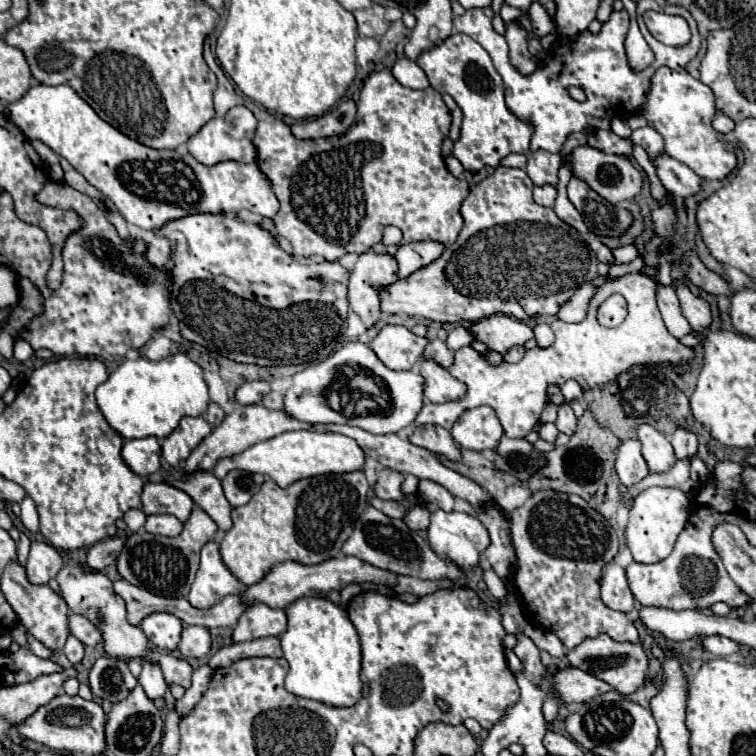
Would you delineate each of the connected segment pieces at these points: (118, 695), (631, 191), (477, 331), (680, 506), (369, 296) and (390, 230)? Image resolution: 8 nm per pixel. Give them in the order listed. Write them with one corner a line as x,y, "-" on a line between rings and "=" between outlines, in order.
98,657
90,669
90,689
96,697
120,703
138,685
128,663
118,657
=
580,145
574,149
574,163
572,163
572,173
582,179
588,187
592,187
600,197
610,201
612,205
620,201
628,201
636,197
642,189
642,173
632,165
628,157
622,155
606,155
590,145
=
490,315
484,317
468,327
476,341
482,341
488,349
506,353
516,345
524,345
528,339
534,337
532,329
518,319
508,315
=
650,487
646,493
638,493
634,497
634,505
630,509
630,521
626,527
626,545
638,563
658,563
666,559
680,531
684,529
690,515
690,499
686,493
674,487
=
362,253
348,283
348,297
354,313
362,319
362,323
370,329
376,325
380,311
378,293
390,287
396,275
396,261
392,255
374,255
=
386,227
384,229
384,237
382,237
382,243
384,245
400,245
404,239
402,239
402,231
398,227

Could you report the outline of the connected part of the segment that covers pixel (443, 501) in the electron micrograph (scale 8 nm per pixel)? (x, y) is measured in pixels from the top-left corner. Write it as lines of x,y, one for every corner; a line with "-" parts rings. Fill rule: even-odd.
422,479
420,485
418,485
418,495
422,497
422,501
426,505
430,505
434,509
436,507
442,509
442,511
452,511
454,509
454,495
434,481

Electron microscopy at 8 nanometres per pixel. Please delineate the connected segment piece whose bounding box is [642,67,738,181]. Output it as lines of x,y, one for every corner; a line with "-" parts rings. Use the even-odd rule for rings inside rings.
660,67
652,81
652,91
646,97
642,113
648,119
648,125
652,125
664,137
664,151
672,159
686,163
702,179
722,181
726,175
730,175
738,165
738,157
734,147
722,141
722,135
712,127
716,113
712,89
694,79
690,73
672,71
668,67

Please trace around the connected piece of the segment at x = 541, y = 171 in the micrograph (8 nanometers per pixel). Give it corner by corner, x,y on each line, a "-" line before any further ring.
536,151
536,153
530,153
530,157
528,157
526,173
534,185
556,185
558,183
558,165
560,165
560,155

